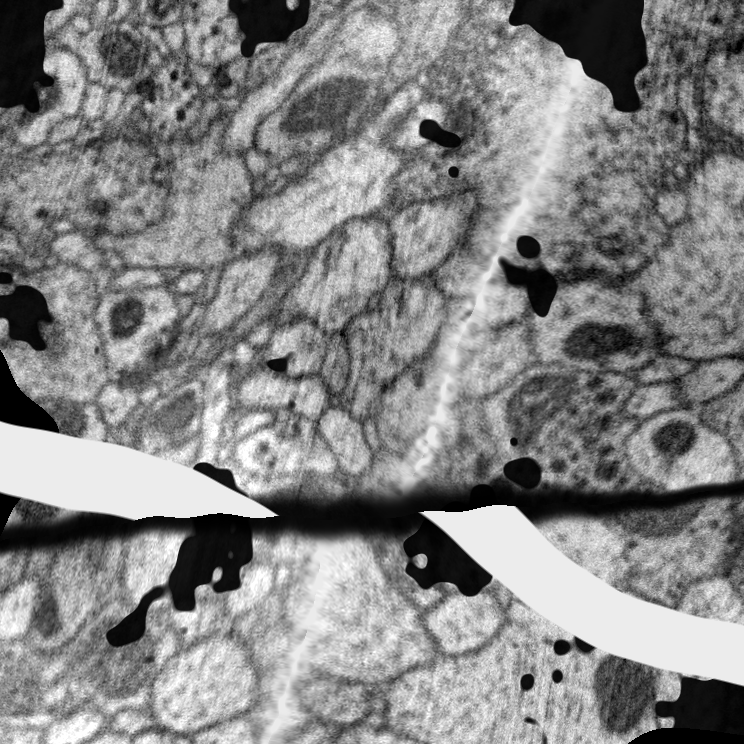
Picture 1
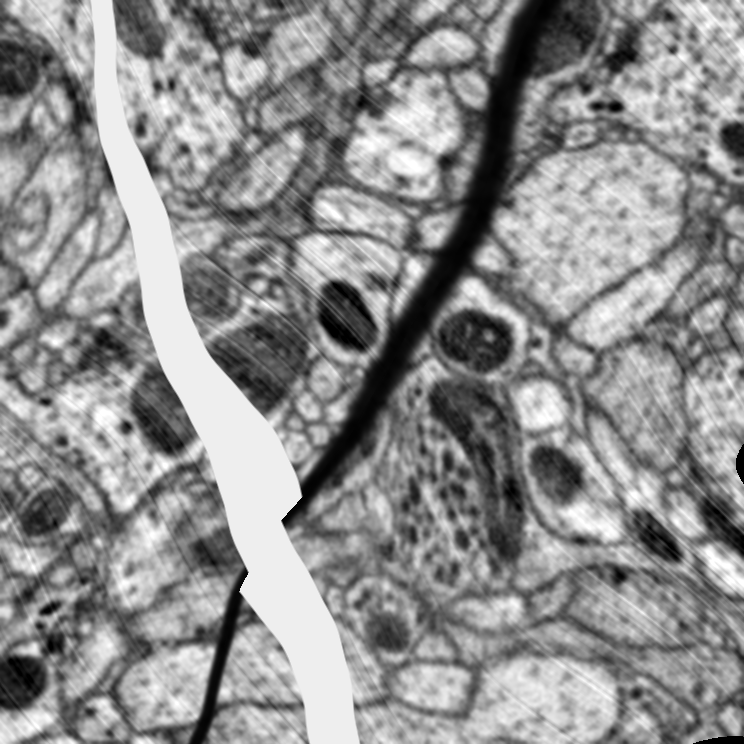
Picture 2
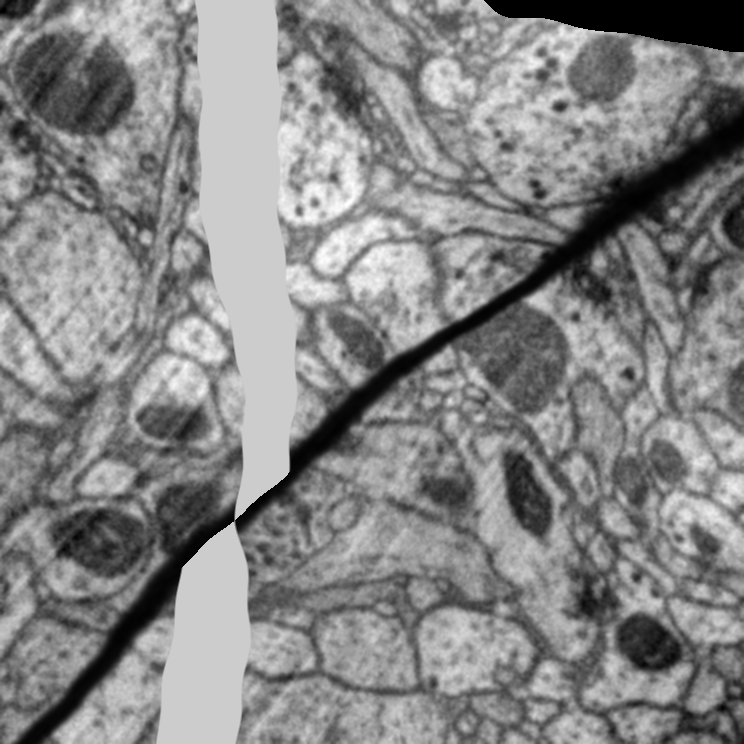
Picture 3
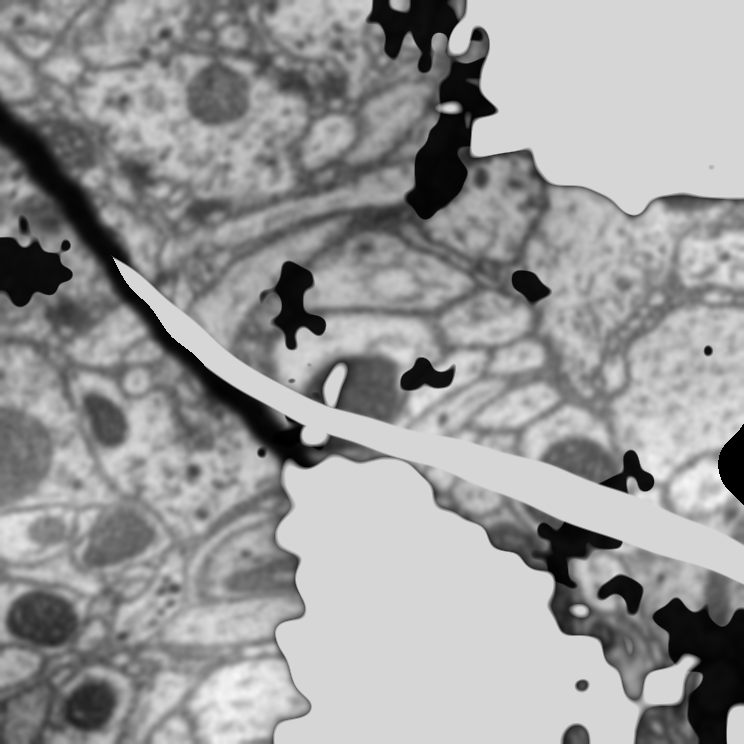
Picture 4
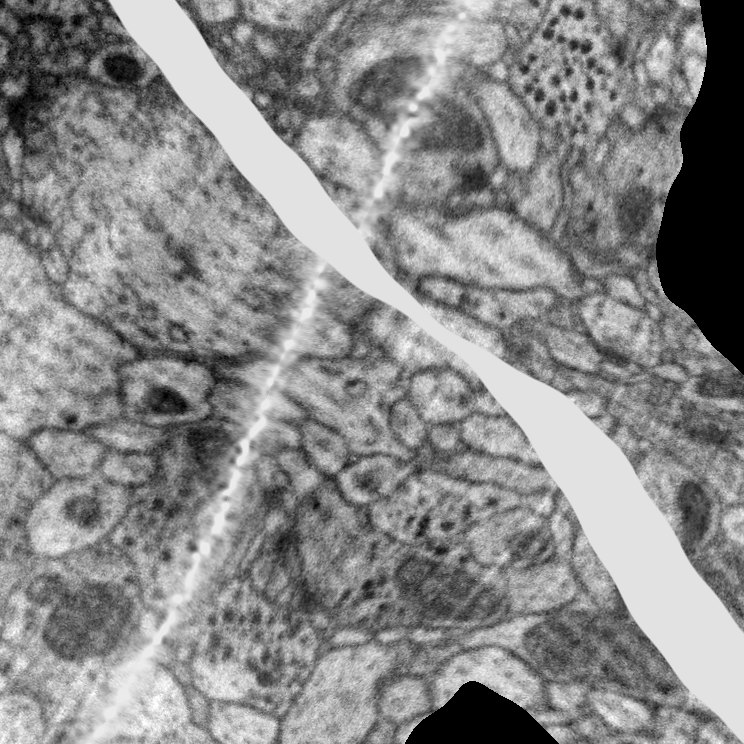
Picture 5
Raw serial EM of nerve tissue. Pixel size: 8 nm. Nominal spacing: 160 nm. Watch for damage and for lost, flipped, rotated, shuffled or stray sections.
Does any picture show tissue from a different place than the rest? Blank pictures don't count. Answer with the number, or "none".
none

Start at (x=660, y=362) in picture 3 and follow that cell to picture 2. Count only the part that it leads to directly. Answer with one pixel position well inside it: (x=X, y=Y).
(x=33, y=378)

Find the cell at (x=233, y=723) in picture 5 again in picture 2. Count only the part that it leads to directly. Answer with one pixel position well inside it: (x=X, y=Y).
(x=441, y=688)

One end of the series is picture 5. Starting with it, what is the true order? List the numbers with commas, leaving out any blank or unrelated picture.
5, 1, 4, 2, 3

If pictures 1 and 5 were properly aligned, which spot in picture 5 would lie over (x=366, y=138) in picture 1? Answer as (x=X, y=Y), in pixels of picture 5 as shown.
(x=375, y=139)

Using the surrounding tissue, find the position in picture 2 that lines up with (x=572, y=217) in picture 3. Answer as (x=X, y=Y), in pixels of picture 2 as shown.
(x=177, y=205)

